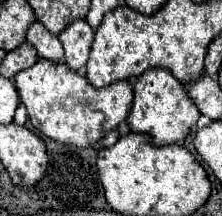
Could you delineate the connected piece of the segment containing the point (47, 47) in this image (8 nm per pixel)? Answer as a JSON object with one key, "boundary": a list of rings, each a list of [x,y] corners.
{"boundary":[[[33,22],[33,26],[27,32],[27,42],[37,50],[37,58],[49,60],[53,64],[59,64],[63,60],[63,48],[57,36],[49,36],[41,24]]]}

